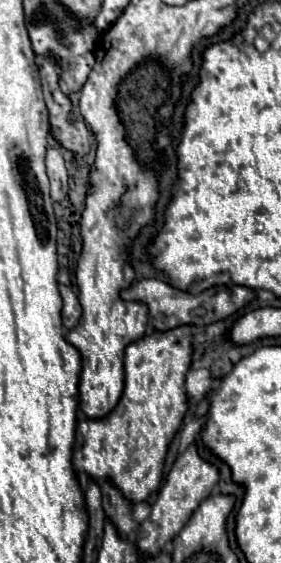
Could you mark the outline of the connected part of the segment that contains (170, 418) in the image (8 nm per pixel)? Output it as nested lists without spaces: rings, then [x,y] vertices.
[[[181,325],[169,331],[153,331],[151,335],[143,335],[141,339],[129,343],[125,347],[125,389],[117,403],[117,407],[105,415],[103,419],[89,419],[85,417],[77,425],[77,449],[73,449],[73,465],[75,471],[85,471],[93,479],[111,479],[123,495],[133,501],[149,499],[161,483],[163,463],[167,449],[173,441],[173,435],[179,431],[181,421],[187,413],[189,401],[185,391],[185,375],[191,365],[191,339],[193,331],[191,325]]]

